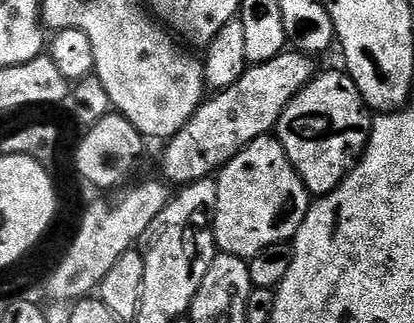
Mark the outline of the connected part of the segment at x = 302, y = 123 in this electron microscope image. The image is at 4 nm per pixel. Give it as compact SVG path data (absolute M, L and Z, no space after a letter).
M330 70L327 74L319 73L313 78L290 101L288 108L284 108L276 127L276 137L280 140L292 168L296 168L300 180L314 196L332 193L346 179L346 175L358 165L359 158L366 153L366 142L370 139L371 111L350 75L338 70Z

